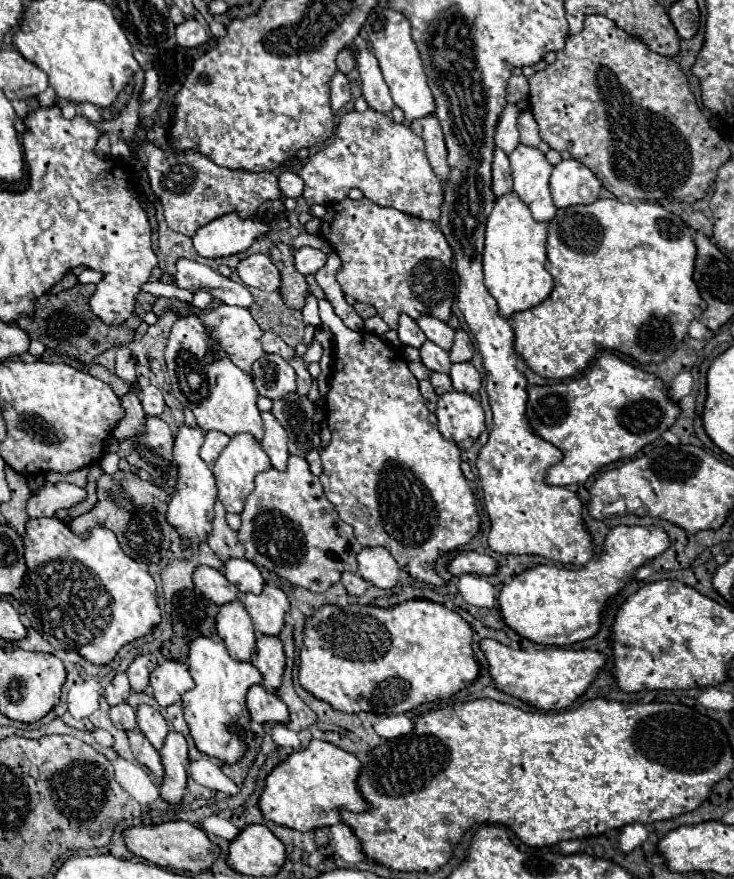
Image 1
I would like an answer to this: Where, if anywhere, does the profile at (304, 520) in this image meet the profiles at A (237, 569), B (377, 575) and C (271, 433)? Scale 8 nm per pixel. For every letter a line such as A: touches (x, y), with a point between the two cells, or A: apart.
A: touches (251, 561)
B: touches (357, 560)
C: touches (285, 466)

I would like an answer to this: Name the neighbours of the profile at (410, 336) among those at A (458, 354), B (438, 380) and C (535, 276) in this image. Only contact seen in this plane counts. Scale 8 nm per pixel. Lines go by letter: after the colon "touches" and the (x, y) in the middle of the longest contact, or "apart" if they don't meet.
A: apart
B: apart
C: apart

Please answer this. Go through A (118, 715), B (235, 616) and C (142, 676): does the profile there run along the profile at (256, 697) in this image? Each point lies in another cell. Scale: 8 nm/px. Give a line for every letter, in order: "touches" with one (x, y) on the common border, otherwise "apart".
A: apart
B: apart
C: apart

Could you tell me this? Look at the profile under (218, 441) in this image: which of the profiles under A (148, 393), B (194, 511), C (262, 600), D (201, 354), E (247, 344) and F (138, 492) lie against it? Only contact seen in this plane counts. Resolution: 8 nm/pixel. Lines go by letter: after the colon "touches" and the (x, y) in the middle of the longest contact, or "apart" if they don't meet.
A: apart
B: touches (200, 449)
C: apart
D: touches (219, 431)
E: apart
F: apart

